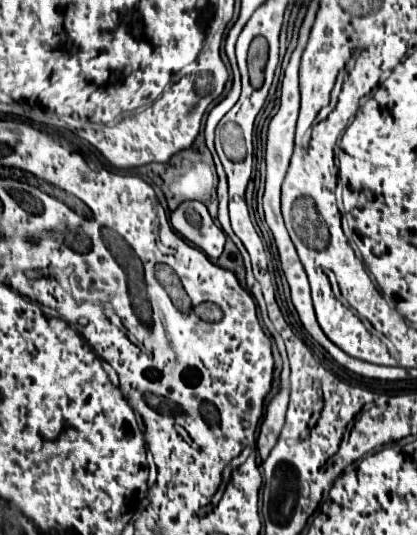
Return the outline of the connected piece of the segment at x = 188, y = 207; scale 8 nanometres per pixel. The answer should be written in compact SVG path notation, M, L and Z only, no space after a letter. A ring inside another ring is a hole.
M185 200L171 212L173 228L191 244L201 248L211 260L217 260L225 246L225 234L215 226L207 206L199 200Z

